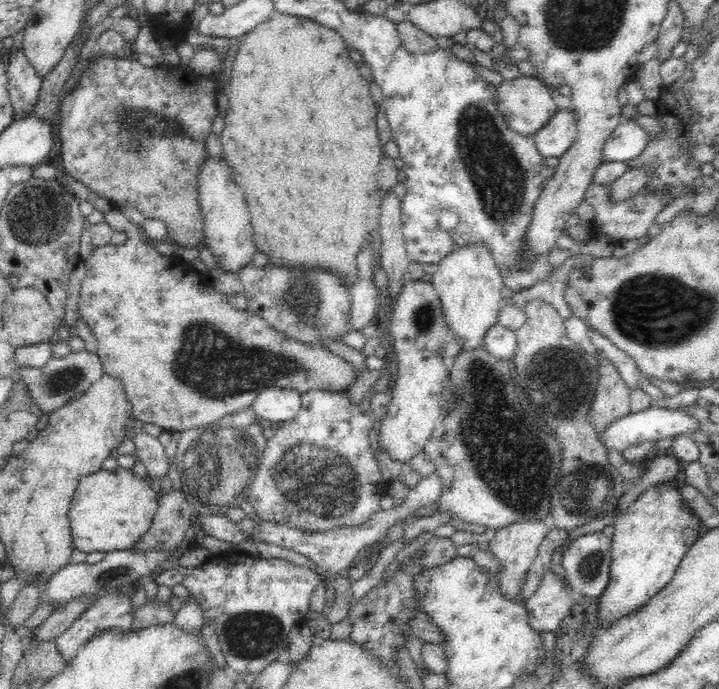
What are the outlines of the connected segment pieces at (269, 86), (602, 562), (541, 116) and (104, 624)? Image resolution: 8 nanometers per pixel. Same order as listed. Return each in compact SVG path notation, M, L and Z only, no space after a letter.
M278 11L272 12L266 20L262 20L256 28L247 32L239 44L237 55L233 61L231 82L227 91L230 92L230 110L226 116L226 126L220 134L222 156L230 164L233 181L246 196L249 216L253 228L253 243L255 250L267 254L268 261L278 266L303 266L304 268L326 268L334 272L336 277L352 286L357 279L356 258L358 252L371 244L373 262L381 262L381 236L379 235L380 191L378 191L377 168L382 154L382 145L378 139L376 128L376 107L370 94L369 82L358 73L356 63L352 62L349 47L338 31L322 26L313 20L290 16Z
M603 531L576 538L562 554L562 568L569 588L593 599L604 592L611 564L611 537Z
M520 74L515 80L504 79L495 90L496 106L500 114L507 119L509 127L522 135L533 135L541 129L547 120L558 110L552 99L552 90L536 76L524 76Z
M126 591L98 594L93 603L54 641L62 658L69 663L92 635L106 629L118 628L128 632L135 616Z

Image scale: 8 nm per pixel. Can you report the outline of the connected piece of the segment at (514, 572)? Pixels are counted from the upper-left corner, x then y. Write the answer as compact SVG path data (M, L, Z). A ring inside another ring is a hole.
M520 520L518 522L510 523L504 528L499 528L491 539L489 548L505 570L500 572L488 571L488 573L498 581L500 593L509 601L512 601L513 596L520 592L520 589L524 586L527 572L538 554L540 543L546 538L546 534L548 534L551 527L550 522L547 522L546 520Z

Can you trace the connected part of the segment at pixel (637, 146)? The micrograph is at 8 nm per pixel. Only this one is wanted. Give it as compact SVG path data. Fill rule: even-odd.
M623 120L606 139L601 160L622 163L632 160L642 152L648 137L649 134L640 125L631 120Z

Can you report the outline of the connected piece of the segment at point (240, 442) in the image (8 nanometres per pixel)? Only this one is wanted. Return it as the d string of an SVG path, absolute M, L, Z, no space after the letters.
M248 407L238 410L234 415L224 416L213 424L182 432L176 448L175 464L181 476L184 497L198 514L222 516L225 512L230 512L230 508L239 505L240 501L247 500L248 486L252 483L252 477L261 463L262 453L267 445L259 420L253 409Z

